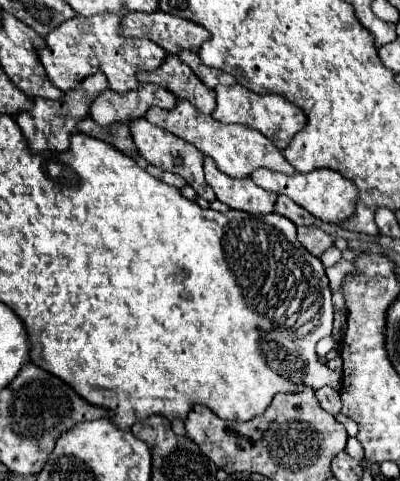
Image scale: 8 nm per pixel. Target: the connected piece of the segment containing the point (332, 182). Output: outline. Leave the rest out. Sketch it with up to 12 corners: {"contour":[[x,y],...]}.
{"contour":[[255,169],[255,185],[287,195],[311,215],[339,223],[357,191],[331,169],[283,175]]}

